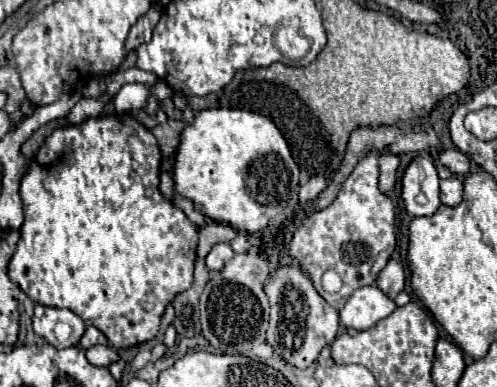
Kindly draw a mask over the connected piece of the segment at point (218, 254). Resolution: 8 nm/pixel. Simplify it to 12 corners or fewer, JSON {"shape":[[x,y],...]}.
{"shape":[[227,242],[215,244],[205,262],[209,270],[221,270],[233,258]]}

